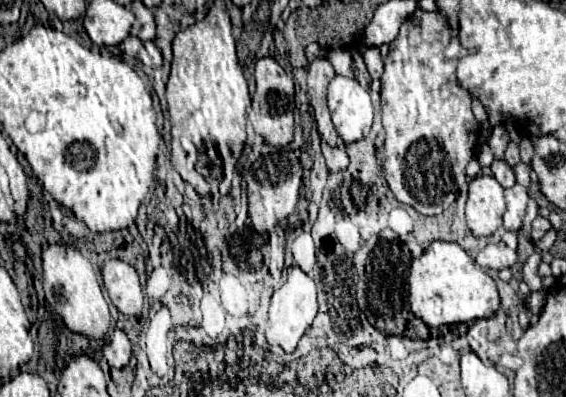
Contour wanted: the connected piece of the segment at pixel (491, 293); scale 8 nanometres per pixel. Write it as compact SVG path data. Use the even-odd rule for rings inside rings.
M431 241L423 255L411 261L409 305L411 313L425 321L429 327L441 327L493 317L499 309L499 293L495 281L473 263L473 259L459 243Z

